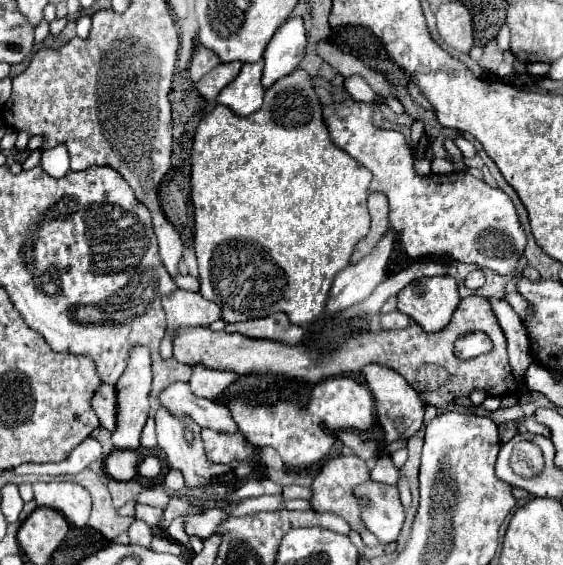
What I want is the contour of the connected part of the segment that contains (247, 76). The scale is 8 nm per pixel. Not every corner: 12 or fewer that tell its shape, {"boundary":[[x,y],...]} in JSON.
{"boundary":[[244,63],[216,101],[236,115],[262,107],[262,65]]}

